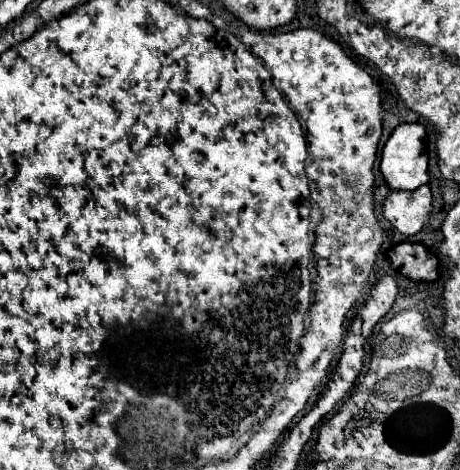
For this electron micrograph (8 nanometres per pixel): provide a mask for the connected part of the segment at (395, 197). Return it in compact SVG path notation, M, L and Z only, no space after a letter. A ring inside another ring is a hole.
M428 185L414 191L392 191L384 201L384 217L404 235L416 235L430 219L432 193Z

